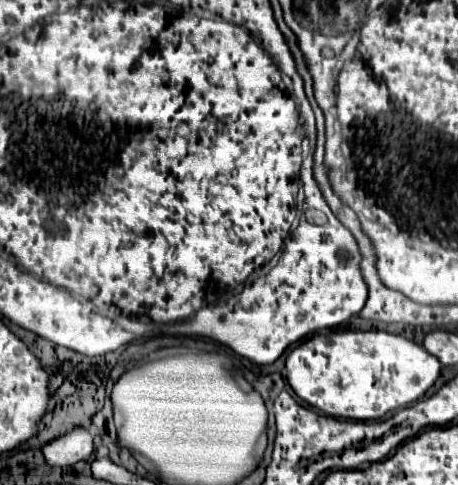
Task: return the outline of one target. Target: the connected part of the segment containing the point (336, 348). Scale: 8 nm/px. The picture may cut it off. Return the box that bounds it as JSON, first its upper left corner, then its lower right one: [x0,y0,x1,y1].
[287,328,439,420]

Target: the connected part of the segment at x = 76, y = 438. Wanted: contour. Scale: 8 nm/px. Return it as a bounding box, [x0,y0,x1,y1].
[43,428,93,468]

